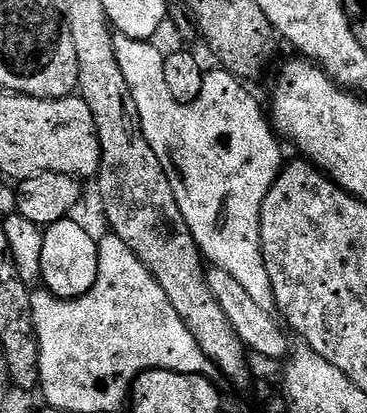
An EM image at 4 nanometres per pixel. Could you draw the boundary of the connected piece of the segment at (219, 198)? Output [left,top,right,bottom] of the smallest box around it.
[115,35,285,310]

